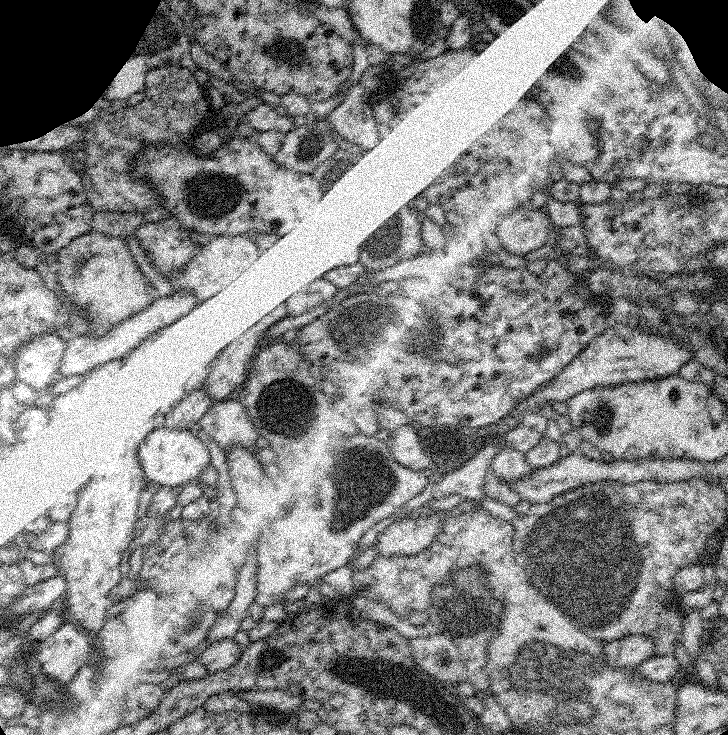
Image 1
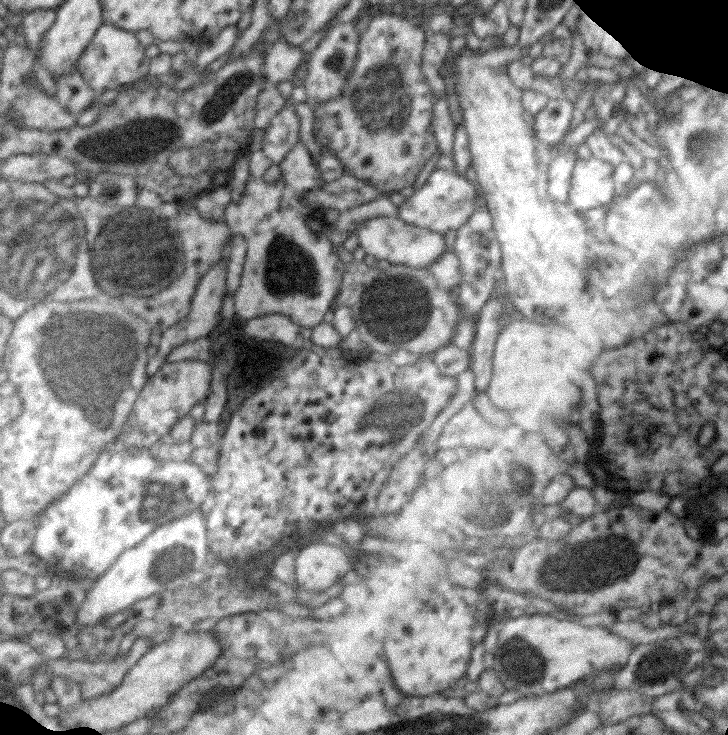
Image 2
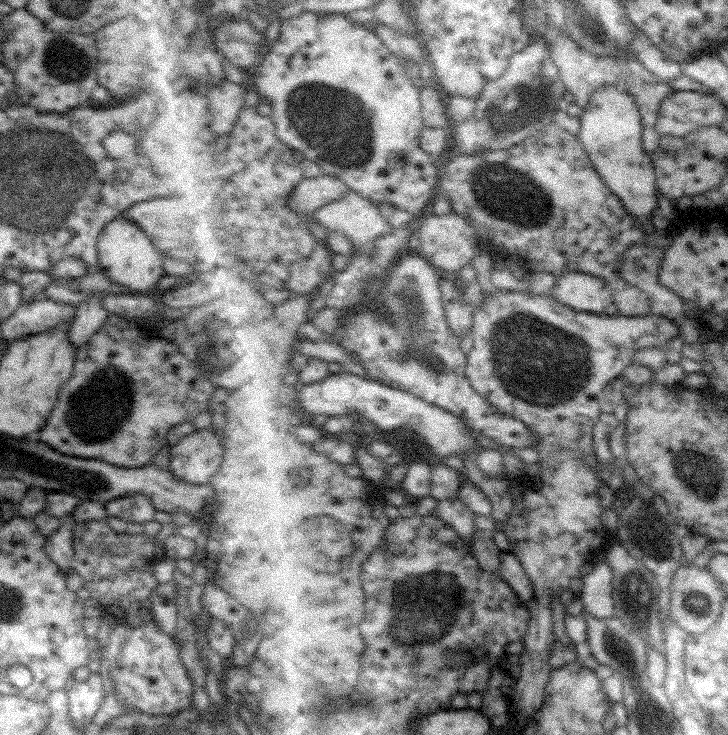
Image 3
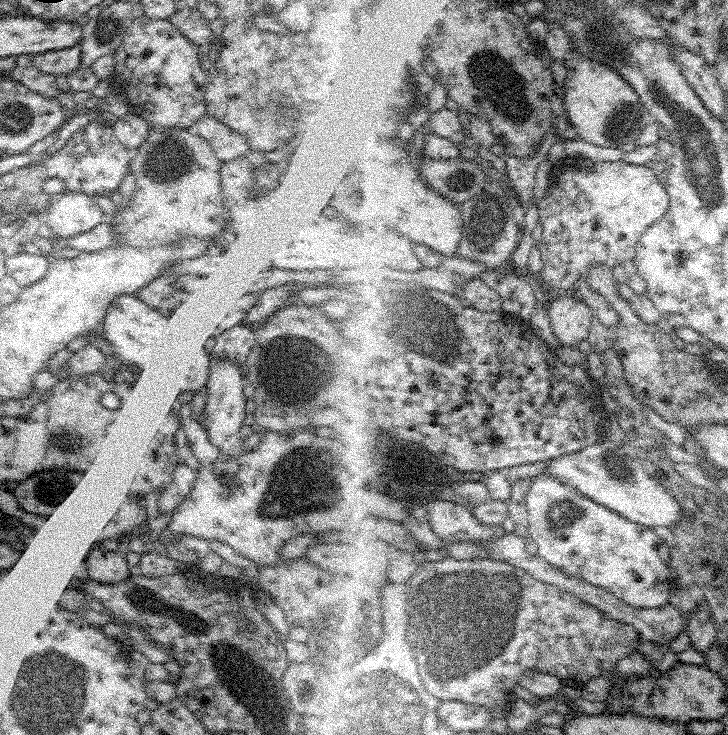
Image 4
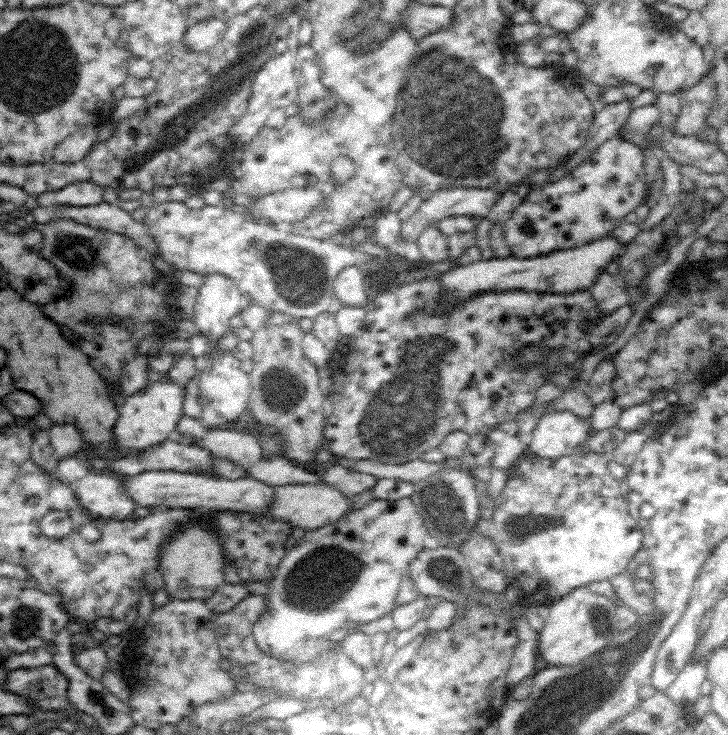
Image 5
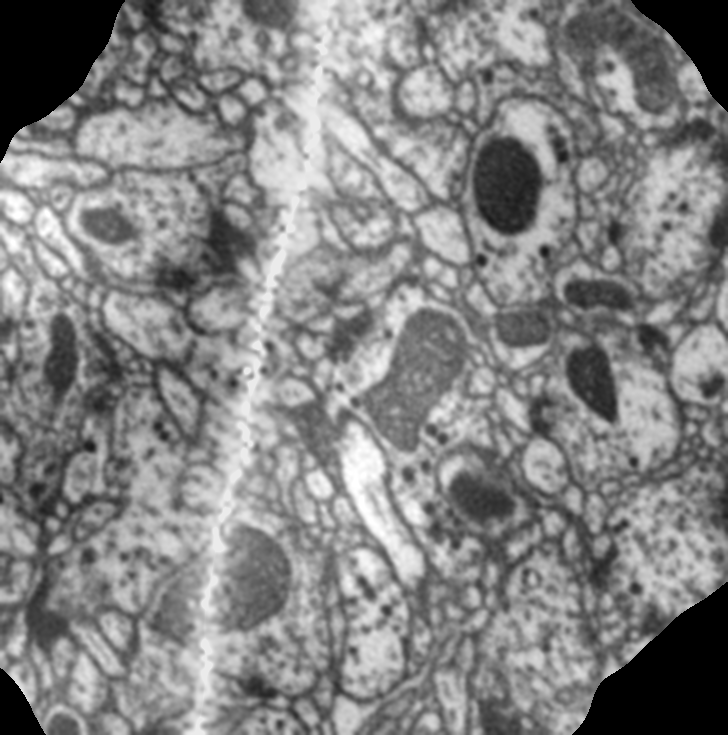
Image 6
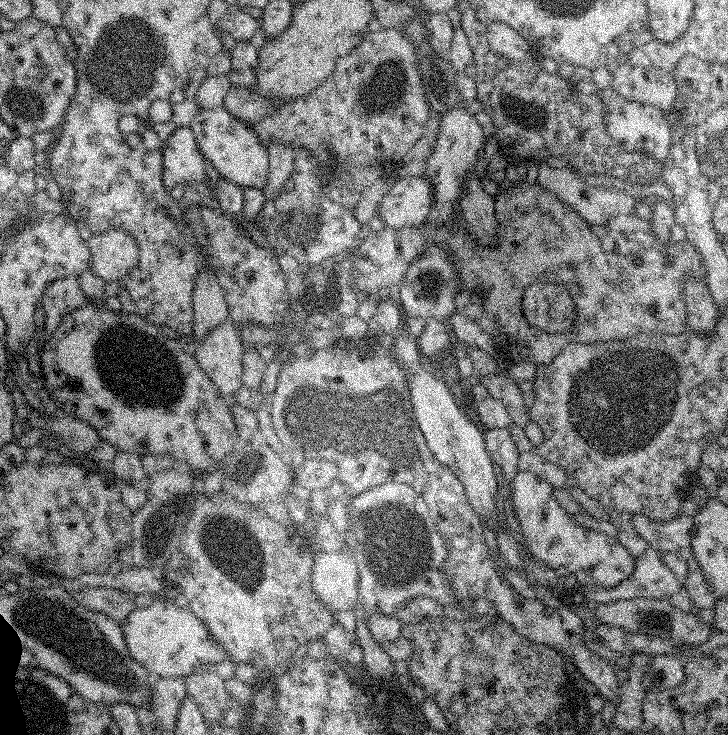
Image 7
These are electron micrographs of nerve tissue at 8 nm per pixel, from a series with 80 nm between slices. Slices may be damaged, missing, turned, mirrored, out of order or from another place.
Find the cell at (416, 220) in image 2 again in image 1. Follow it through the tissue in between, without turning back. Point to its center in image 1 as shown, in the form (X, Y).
(176, 457)

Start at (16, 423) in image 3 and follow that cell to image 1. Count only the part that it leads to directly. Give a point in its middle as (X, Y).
(104, 526)

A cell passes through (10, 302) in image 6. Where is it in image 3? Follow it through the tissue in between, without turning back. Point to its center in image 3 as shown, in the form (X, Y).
(60, 547)

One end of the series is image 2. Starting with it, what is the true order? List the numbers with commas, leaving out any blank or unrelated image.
2, 4, 1, 5, 6, 7, 3

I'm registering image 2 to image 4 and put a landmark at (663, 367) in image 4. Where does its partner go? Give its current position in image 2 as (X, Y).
(244, 648)

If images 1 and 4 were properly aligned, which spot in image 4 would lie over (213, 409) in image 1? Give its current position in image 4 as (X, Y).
(230, 328)

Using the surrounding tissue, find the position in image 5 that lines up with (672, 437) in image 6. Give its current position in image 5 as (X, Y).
(617, 557)

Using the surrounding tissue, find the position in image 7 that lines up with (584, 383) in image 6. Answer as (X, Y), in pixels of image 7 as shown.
(250, 556)

